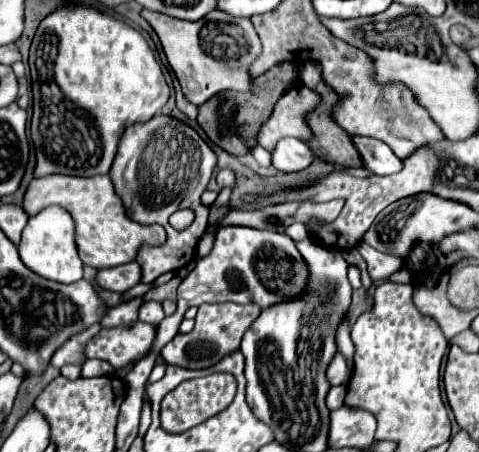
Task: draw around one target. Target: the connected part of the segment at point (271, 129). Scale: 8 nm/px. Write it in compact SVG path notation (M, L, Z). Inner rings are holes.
M297 83L285 97L281 97L281 101L277 101L271 119L261 127L261 133L257 135L259 145L273 151L277 145L275 141L283 137L295 137L309 143L313 139L313 131L307 123L307 115L315 111L315 105L315 93Z

